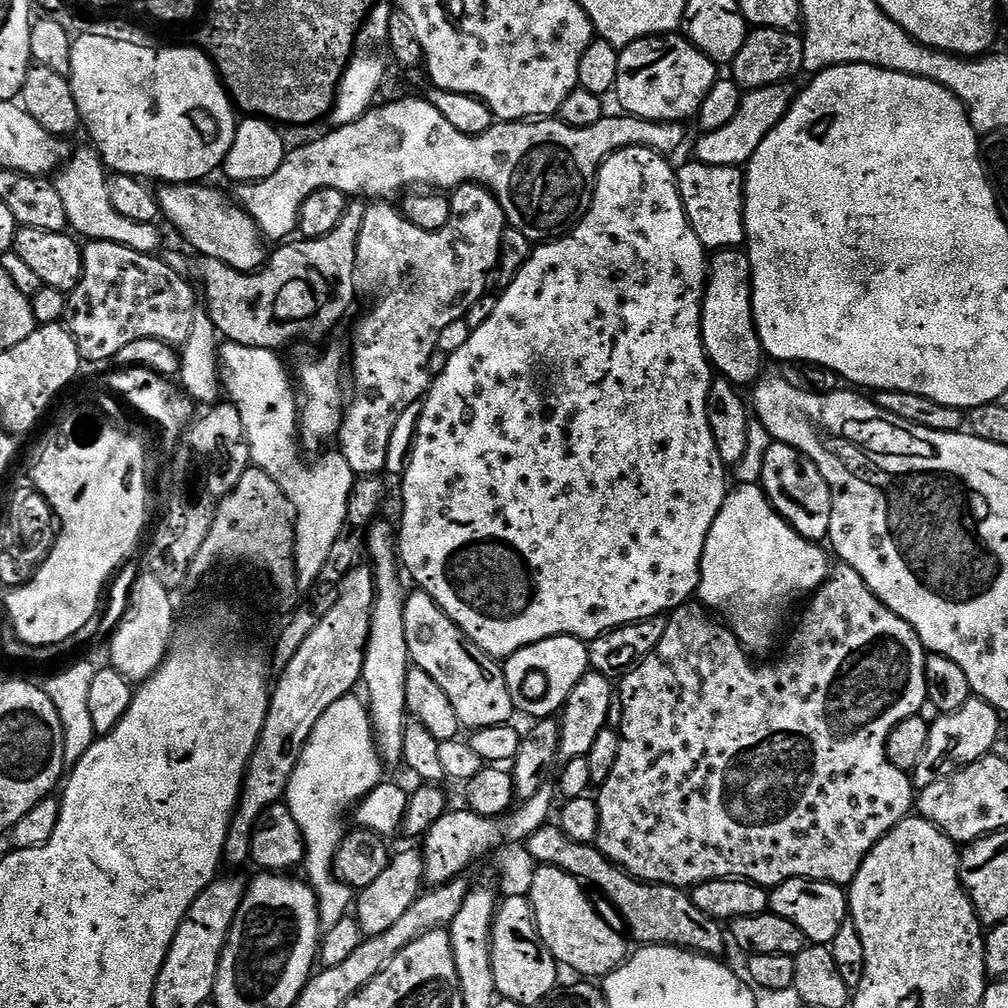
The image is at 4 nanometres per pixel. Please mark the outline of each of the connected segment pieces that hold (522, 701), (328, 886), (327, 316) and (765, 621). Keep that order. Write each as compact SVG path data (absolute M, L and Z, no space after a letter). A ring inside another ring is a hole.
M551 636L542 642L534 642L522 650L518 650L513 656L503 661L506 686L510 690L510 698L514 702L517 713L532 716L533 721L547 720L555 717L563 709L564 704L570 698L570 690L578 686L578 682L590 670L588 662L588 644L579 640L577 636Z
M349 694L343 696L341 700L336 700L334 706L330 706L330 710L326 710L322 714L322 718L318 718L318 726L314 726L314 730L309 736L308 744L300 756L300 761L297 762L296 772L292 776L290 788L293 793L296 791L296 796L289 795L286 800L292 814L292 821L299 826L300 834L304 838L306 865L308 864L306 880L312 891L316 893L316 902L320 905L321 929L327 930L330 926L334 926L334 922L342 922L342 918L349 915L350 901L354 896L353 889L332 875L332 863L336 857L336 851L346 835L344 820L340 815L348 807L349 811L363 796L370 794L370 790L378 787L382 783L383 776L380 775L384 771L386 771L385 765L381 761L380 753L376 750L376 737L372 734L372 718L368 714L367 703L361 697L359 700L356 694ZM327 760L328 804L324 801L324 796L320 793L318 785L312 784L308 789L304 789L304 784L310 783L312 776L318 775L323 770L324 763Z
M352 200L345 207L344 216L339 225L323 240L293 239L279 245L276 253L271 253L264 267L254 272L239 272L217 260L205 259L200 272L208 283L208 305L206 311L216 325L221 337L242 346L281 350L295 340L320 340L332 324L336 324L348 312L348 299L352 296L352 275L358 272L356 248L358 234L368 215L363 201Z
M760 484L733 487L724 500L718 518L714 518L714 526L710 526L710 534L706 538L700 563L699 603L723 617L749 653L764 652L775 642L776 631L784 620L783 608L791 602L792 596L800 596L803 592L815 593L828 579L829 553L824 553L820 548L823 547L819 543L805 543L800 539L800 535L773 510Z

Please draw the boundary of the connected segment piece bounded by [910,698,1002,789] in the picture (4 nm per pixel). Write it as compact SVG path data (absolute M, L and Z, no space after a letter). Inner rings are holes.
M970 698L958 710L937 715L931 721L930 742L926 742L926 754L910 774L912 783L917 789L934 786L947 776L959 772L961 768L978 762L989 755L1000 736L1001 713L994 706L979 698Z

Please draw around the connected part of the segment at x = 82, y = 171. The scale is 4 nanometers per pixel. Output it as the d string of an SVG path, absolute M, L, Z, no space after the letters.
M88 148L78 149L65 164L63 161L54 180L56 190L62 198L62 206L66 208L68 228L85 241L105 240L121 244L130 250L149 254L159 253L159 227L156 224L139 224L130 218L122 218L122 214L118 214L114 206L110 206L106 165L99 152Z

